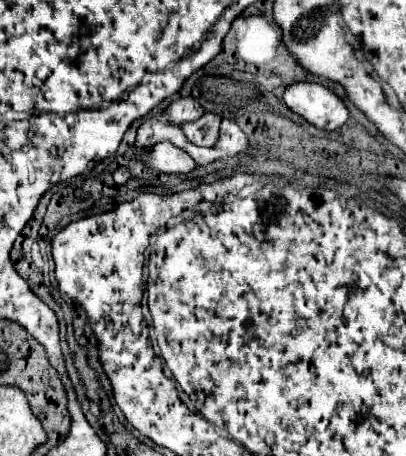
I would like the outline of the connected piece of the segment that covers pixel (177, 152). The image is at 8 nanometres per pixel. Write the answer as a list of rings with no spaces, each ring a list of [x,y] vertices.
[[[162,141],[156,147],[152,145],[152,149],[142,153],[140,161],[152,171],[172,173],[172,175],[188,175],[196,167],[194,159],[184,149],[180,149],[168,141]]]

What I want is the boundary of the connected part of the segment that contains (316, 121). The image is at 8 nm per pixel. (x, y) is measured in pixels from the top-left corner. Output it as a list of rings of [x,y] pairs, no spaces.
[[[292,83],[286,87],[282,101],[292,113],[324,131],[334,131],[348,119],[344,103],[318,83]]]

